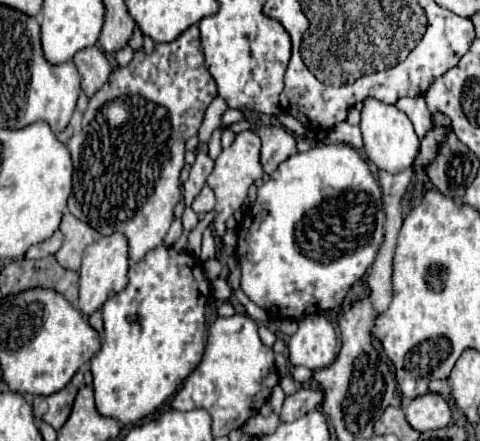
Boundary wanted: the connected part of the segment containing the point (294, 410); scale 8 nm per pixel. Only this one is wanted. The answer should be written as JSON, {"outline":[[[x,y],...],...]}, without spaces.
{"outline":[[[302,388],[292,396],[286,396],[282,412],[280,412],[280,420],[282,422],[292,422],[304,414],[308,414],[310,410],[318,408],[322,404],[322,392],[310,390],[310,388]]]}

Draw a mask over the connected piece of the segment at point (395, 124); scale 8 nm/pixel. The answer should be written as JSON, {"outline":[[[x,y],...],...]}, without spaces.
{"outline":[[[364,98],[362,102],[362,118],[360,118],[360,130],[362,130],[362,138],[364,138],[364,152],[368,156],[370,162],[374,162],[380,170],[386,170],[390,174],[402,172],[408,166],[412,166],[418,148],[420,148],[420,140],[414,132],[412,122],[408,120],[408,116],[398,110],[392,104],[384,104],[376,98]]]}

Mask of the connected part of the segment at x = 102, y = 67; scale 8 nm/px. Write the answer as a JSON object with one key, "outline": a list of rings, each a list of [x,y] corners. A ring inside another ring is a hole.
{"outline":[[[90,46],[90,48],[80,50],[74,56],[74,62],[76,62],[78,72],[82,76],[82,90],[90,98],[108,80],[108,74],[112,72],[110,62],[98,46]]]}

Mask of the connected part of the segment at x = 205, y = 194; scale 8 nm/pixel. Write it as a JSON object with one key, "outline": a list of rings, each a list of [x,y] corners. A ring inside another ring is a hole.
{"outline":[[[204,186],[204,190],[200,192],[200,196],[192,204],[192,208],[196,210],[196,214],[206,214],[206,212],[212,212],[214,210],[214,204],[216,204],[214,192],[208,186]]]}

